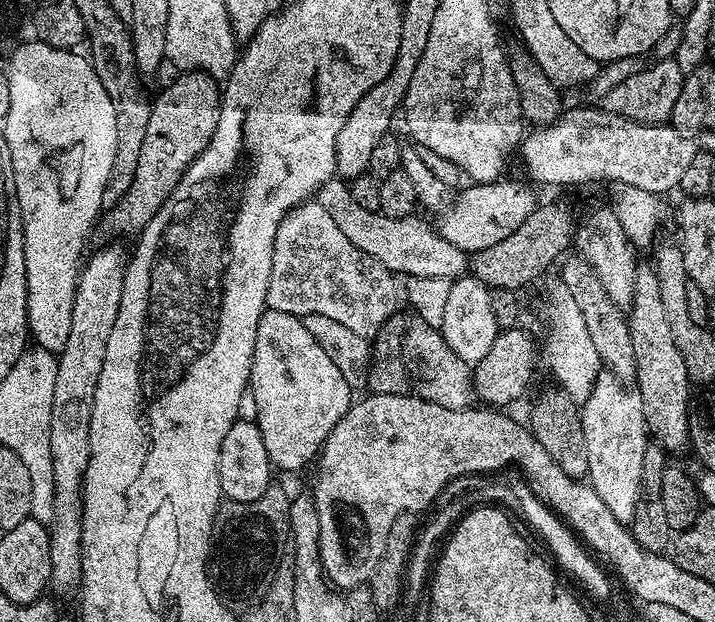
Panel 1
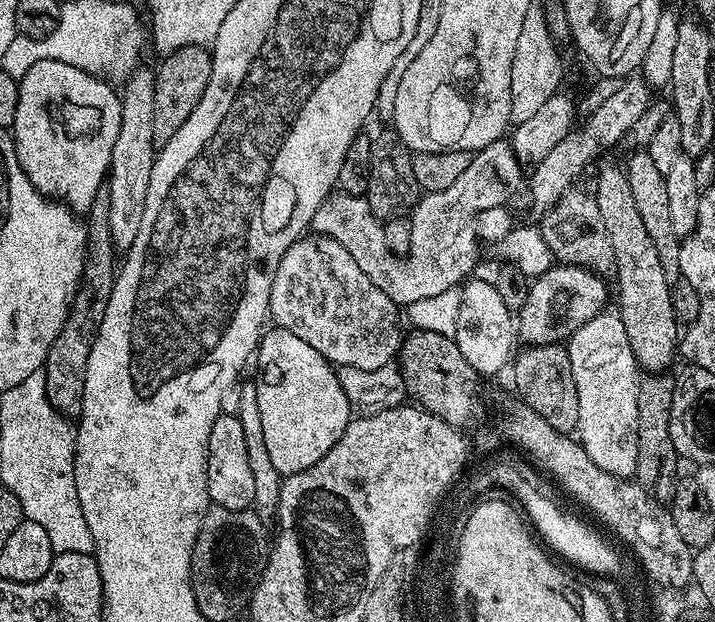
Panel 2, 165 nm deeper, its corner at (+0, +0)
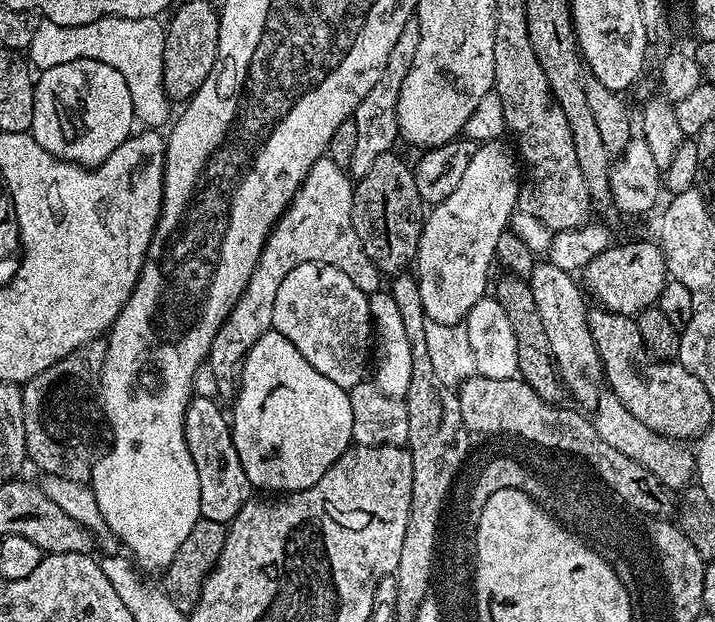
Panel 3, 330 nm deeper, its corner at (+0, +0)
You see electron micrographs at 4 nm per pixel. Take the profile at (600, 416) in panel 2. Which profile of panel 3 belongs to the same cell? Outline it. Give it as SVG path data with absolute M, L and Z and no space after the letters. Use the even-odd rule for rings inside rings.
M547 262L537 263L531 276L527 277L530 290L534 290L534 302L538 305L538 315L550 338L550 350L556 360L557 369L563 383L572 387L572 392L580 400L595 401L598 395L596 379L601 379L602 363L588 325L589 307L584 306L585 293L581 285L574 281L573 273L558 270L558 266Z

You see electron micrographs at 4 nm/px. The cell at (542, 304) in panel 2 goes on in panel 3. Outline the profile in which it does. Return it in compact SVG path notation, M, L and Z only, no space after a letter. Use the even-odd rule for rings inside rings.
M632 240L629 244L613 243L587 264L582 273L582 284L587 295L591 299L593 296L599 307L633 318L659 301L662 286L669 279L664 252L659 243L652 241L651 244L648 240Z

